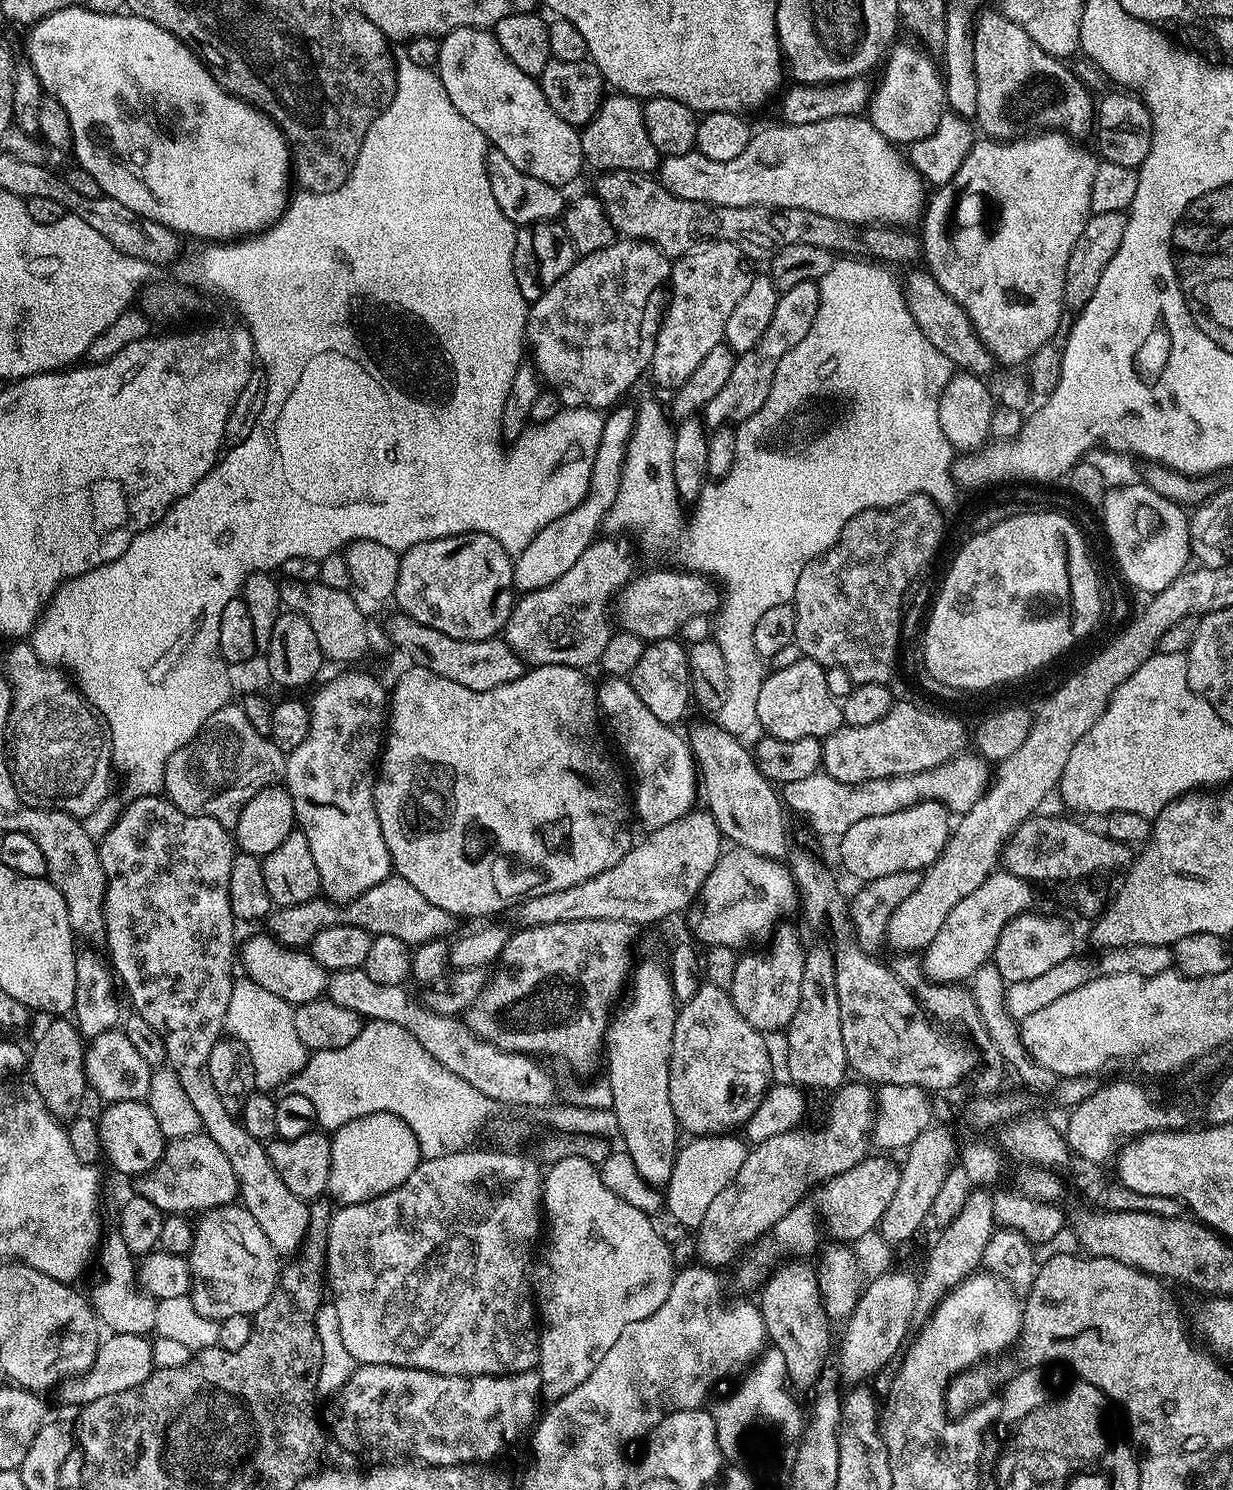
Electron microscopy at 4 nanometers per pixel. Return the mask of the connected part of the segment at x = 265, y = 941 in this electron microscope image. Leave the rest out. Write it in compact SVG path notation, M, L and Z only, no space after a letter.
M263 935L252 936L245 944L243 941L238 952L239 959L240 956L244 959L243 975L258 982L258 986L262 986L264 990L270 990L270 994L278 994L278 998L293 1006L321 999L328 991L328 969L316 961L311 951L289 948L275 936Z

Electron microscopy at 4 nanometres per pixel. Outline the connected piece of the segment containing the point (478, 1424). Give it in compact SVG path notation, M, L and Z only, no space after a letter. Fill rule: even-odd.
M369 1364L357 1367L351 1378L347 1380L338 1393L340 1401L336 1404L336 1436L341 1444L350 1452L364 1451L372 1462L419 1462L434 1468L446 1466L484 1466L492 1460L507 1444L512 1444L524 1431L537 1423L541 1415L540 1392L542 1393L542 1379L539 1371L513 1372L506 1376L447 1376L437 1372L427 1372L417 1368L399 1368L389 1364Z

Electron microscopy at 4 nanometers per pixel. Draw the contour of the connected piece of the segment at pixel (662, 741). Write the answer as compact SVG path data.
M605 677L604 682L597 685L597 705L601 713L608 718L614 736L623 756L632 765L634 780L632 804L637 819L646 826L647 831L661 829L677 821L693 809L694 798L698 796L698 768L691 752L689 741L676 732L675 727L659 721L649 709L643 705L642 698L634 693L631 683L623 677Z

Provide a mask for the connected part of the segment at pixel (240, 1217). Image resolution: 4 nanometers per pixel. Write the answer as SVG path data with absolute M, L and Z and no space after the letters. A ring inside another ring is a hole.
M233 1202L221 1208L209 1208L195 1221L194 1227L196 1237L190 1253L192 1274L198 1281L190 1292L194 1307L219 1322L234 1314L252 1316L266 1306L280 1280L282 1260L266 1234L262 1234L262 1226L254 1222L254 1214Z

